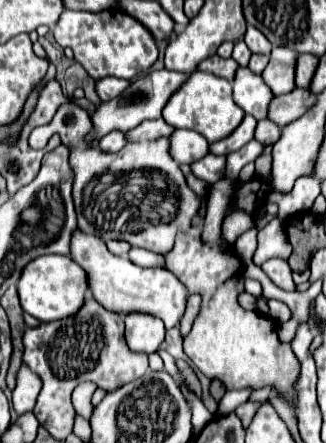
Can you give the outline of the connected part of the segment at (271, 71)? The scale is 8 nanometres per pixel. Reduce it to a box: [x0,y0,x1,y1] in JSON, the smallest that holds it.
[262,47,296,95]

